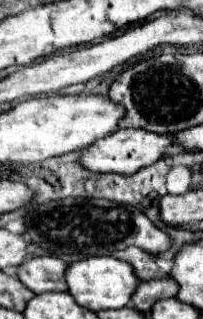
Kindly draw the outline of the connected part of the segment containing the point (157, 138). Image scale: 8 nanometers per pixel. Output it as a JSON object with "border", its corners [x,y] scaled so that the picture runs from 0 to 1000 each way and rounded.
{"border":[[[576,404],[537,429],[478,436],[458,455],[399,473],[399,517],[458,542],[596,542],[596,549],[655,549],[714,517],[744,517],[803,492],[803,467],[842,455],[833,423],[734,417],[704,404]]]}

